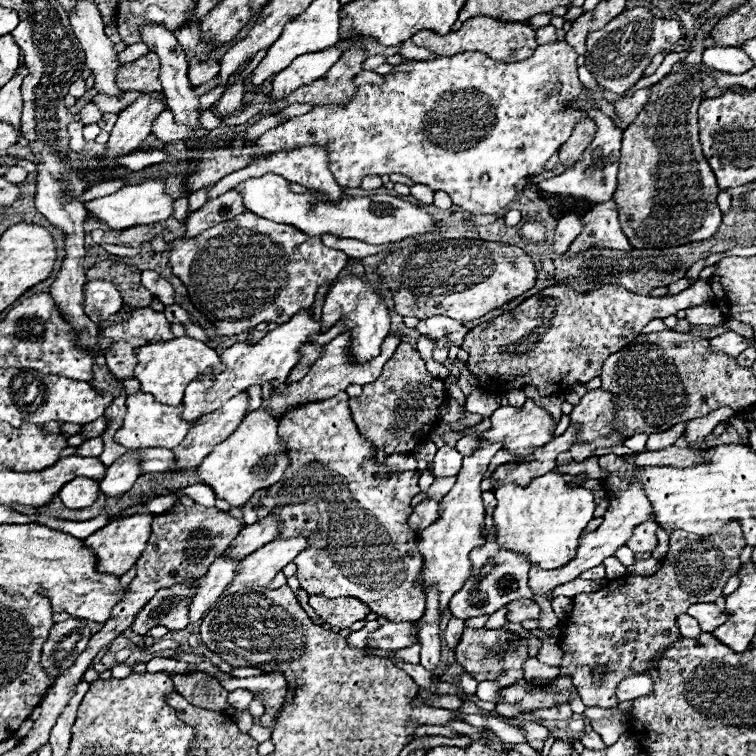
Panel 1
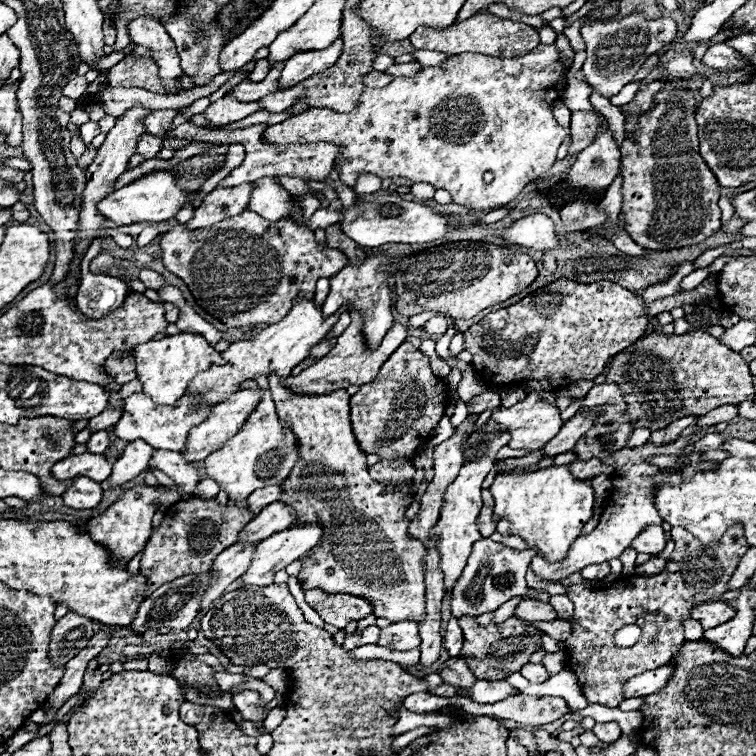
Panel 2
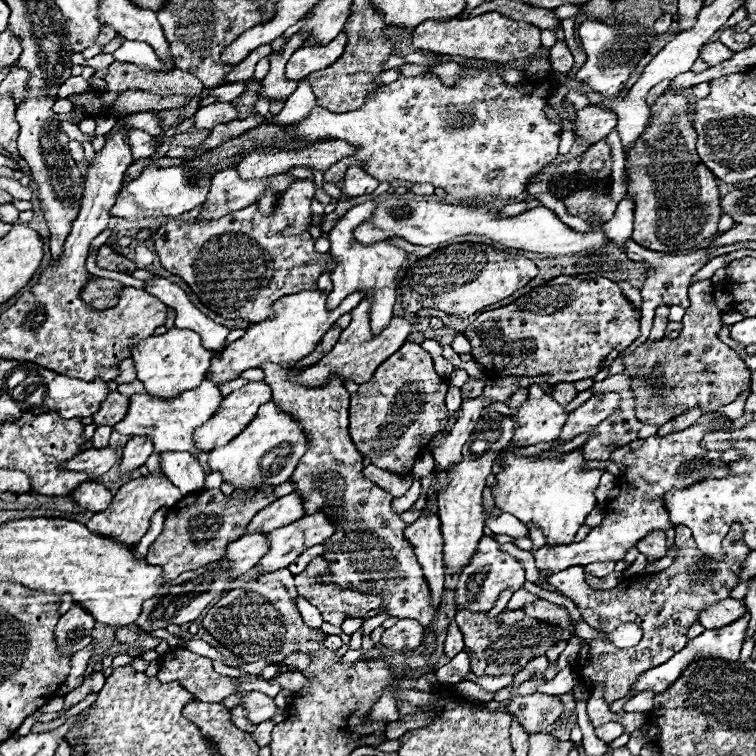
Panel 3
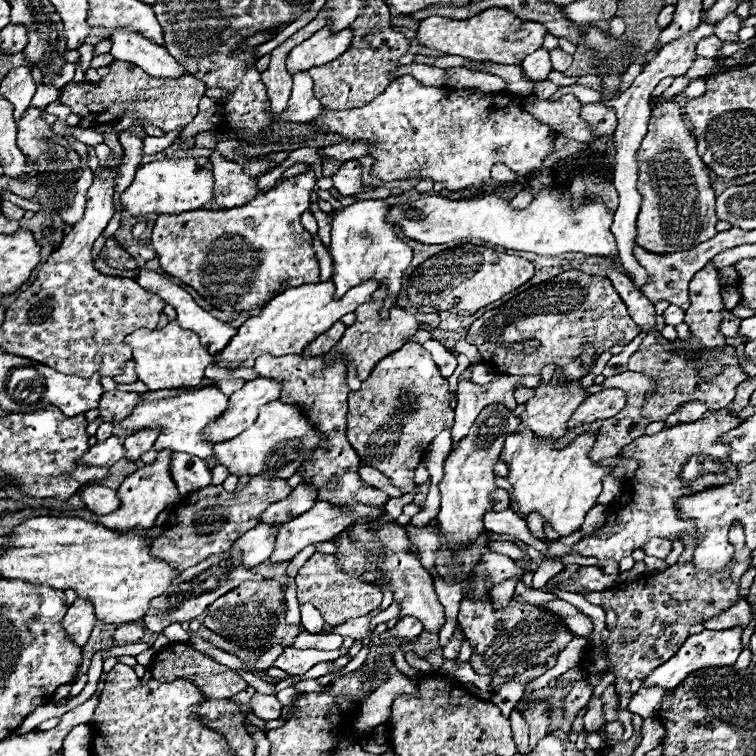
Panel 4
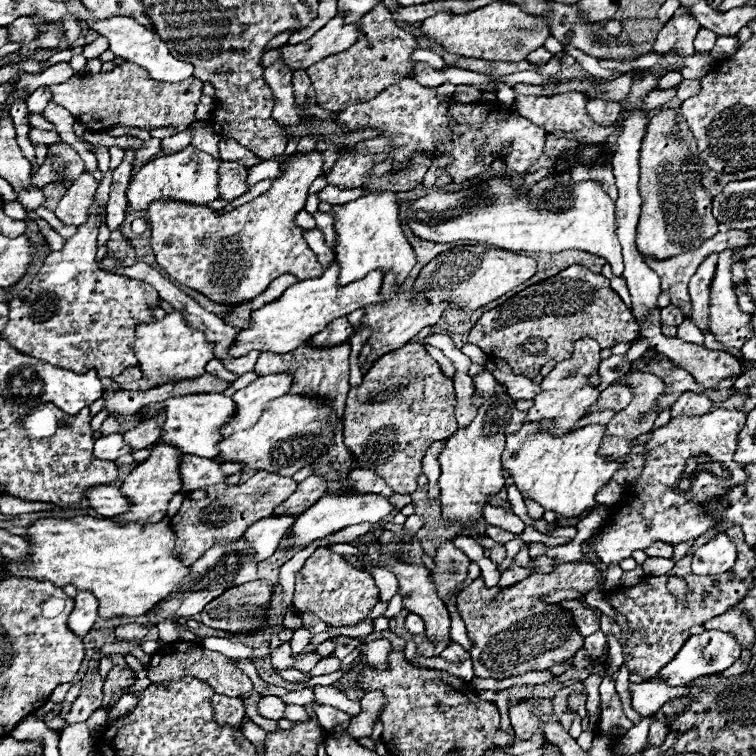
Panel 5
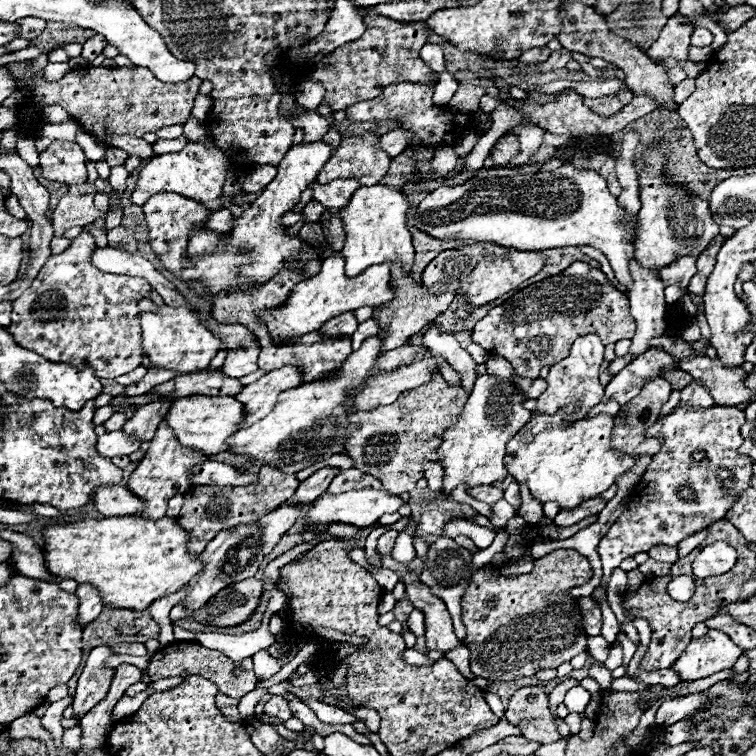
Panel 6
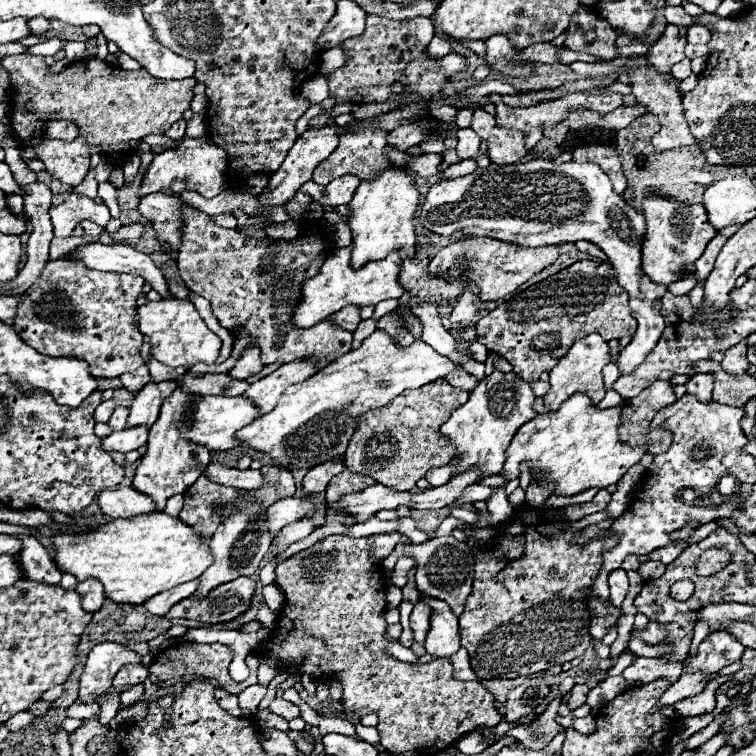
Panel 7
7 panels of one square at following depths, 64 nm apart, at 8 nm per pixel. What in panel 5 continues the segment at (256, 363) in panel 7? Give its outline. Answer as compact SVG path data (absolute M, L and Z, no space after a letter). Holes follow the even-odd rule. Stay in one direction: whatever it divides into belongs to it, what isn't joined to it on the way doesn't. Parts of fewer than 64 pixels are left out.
M252 350L252 352L248 352L246 356L240 356L240 358L230 358L230 356L226 356L222 362L224 362L224 366L226 366L230 372L242 376L242 374L254 370L256 358L258 358L258 352Z

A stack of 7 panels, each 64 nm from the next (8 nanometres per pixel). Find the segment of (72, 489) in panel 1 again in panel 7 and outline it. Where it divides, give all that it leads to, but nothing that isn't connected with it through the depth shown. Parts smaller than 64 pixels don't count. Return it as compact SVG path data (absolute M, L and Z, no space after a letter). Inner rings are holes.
M132 486L126 488L108 488L98 494L98 506L104 514L112 518L132 518L140 514L152 514L154 502L152 498L140 494Z

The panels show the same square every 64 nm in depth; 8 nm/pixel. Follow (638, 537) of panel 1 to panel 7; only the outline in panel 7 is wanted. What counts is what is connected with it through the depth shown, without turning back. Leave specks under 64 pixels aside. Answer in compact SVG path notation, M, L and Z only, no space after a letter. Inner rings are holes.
M674 540L672 544L668 544L668 548L658 548L656 552L650 552L650 560L672 564L672 560L676 560L680 556L682 548L684 548L682 540Z

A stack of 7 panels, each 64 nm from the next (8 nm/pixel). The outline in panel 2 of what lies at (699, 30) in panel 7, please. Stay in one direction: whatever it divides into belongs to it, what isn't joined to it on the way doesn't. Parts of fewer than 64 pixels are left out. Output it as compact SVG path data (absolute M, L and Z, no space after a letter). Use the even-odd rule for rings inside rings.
M714 44L714 46L710 46L708 50L706 50L706 54L704 54L704 58L702 58L702 62L706 64L706 66L710 66L710 68L714 68L714 70L740 70L740 68L744 68L744 66L748 66L748 62L744 62L744 58L742 58L742 54L738 52L738 50L734 50L734 48L730 48L728 44Z

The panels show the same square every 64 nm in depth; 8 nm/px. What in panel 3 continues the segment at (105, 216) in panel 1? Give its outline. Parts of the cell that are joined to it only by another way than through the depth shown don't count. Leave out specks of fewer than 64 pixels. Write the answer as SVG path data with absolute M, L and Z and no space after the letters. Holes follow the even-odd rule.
M186 162L180 166L172 168L156 168L148 166L136 180L128 182L116 196L114 206L110 208L110 214L114 218L124 218L124 220L144 220L144 218L178 218L180 214L200 206L206 200L210 182L198 182L190 184L188 182L188 172Z

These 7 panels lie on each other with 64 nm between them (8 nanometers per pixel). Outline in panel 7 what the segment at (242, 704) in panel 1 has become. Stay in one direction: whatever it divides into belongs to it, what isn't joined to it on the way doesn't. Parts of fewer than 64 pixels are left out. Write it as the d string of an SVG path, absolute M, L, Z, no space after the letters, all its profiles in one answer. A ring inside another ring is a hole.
M274 698L272 704L268 706L268 710L270 710L272 714L282 716L284 720L292 720L292 718L298 718L298 716L300 716L298 706L294 706L292 702L288 702L288 700L284 700L284 698Z

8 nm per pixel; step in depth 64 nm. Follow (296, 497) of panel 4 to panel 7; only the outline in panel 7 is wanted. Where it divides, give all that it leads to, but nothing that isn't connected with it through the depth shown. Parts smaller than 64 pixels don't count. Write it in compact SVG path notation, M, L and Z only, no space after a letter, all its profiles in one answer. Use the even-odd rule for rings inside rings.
M326 462L326 464L320 464L312 470L308 470L308 474L302 480L302 494L304 496L316 496L316 494L324 492L328 482L344 470L346 470L344 462Z

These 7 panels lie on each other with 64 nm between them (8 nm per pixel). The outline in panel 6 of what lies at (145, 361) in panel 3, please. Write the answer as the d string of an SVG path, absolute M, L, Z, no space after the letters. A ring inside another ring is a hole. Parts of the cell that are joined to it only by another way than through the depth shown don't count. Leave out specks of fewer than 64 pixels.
M160 306L156 314L144 312L140 320L142 328L142 352L150 360L150 368L166 368L180 374L194 374L208 368L210 360L216 356L220 340L212 336L188 308Z

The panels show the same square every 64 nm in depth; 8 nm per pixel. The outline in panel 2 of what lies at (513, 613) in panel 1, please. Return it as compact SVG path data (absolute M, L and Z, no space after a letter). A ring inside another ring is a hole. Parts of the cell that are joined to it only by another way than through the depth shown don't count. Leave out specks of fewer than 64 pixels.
M522 600L514 614L520 620L528 620L528 622L536 622L536 620L556 620L556 612L552 610L550 604L542 604L538 600Z

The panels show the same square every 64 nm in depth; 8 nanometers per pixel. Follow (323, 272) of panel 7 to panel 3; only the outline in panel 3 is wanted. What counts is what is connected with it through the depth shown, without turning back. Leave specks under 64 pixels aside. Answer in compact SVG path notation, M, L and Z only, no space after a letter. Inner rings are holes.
M304 290L292 296L284 296L282 300L278 300L272 308L274 308L274 318L266 320L266 322L258 322L258 324L250 324L246 328L246 334L232 342L230 346L226 346L222 350L222 358L214 360L212 366L206 372L206 380L214 382L218 388L224 382L236 380L242 376L242 372L250 370L250 368L262 368L268 360L274 364L280 364L282 368L288 368L290 364L296 364L298 360L302 360L304 356L308 356L318 342L322 340L322 336L332 328L332 324L342 316L348 314L352 308L356 308L362 300L362 294L350 294L348 298L342 300L342 304L328 312L326 310L326 294L322 294L320 290Z

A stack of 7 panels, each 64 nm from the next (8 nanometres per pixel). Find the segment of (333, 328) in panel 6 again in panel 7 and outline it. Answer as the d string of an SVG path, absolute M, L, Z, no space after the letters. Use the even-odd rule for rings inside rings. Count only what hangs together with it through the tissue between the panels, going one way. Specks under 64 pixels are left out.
M348 306L348 308L342 308L340 312L336 312L332 316L332 322L338 324L342 330L348 330L348 332L354 332L356 326L360 324L360 308L358 306Z

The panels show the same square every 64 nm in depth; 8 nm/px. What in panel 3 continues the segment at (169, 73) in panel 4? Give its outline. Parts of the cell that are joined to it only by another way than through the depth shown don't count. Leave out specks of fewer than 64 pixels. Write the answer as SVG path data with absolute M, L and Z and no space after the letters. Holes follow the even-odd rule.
M124 40L122 46L114 52L114 58L118 62L134 62L134 64L140 64L140 66L148 66L148 68L152 68L156 72L164 72L164 66L158 60L154 48L144 44L144 42Z

